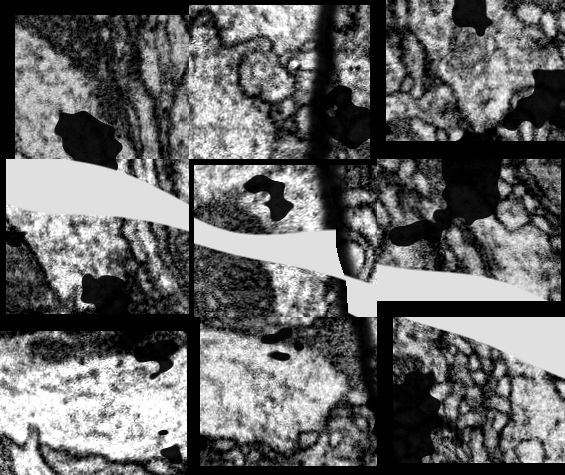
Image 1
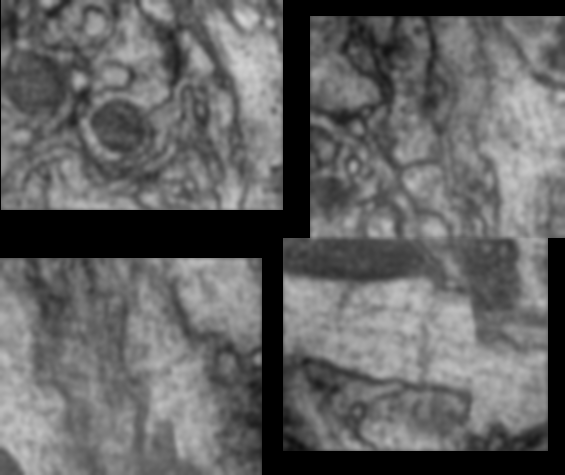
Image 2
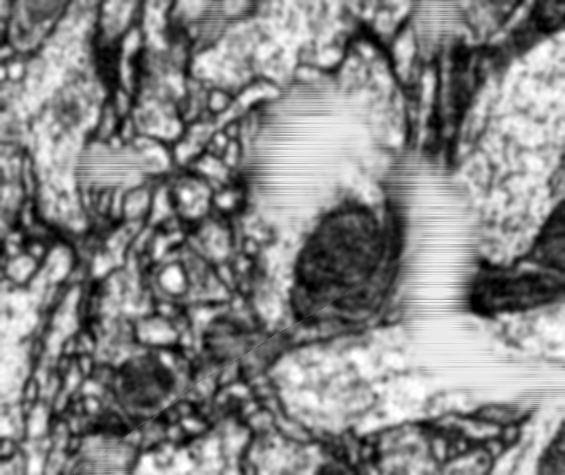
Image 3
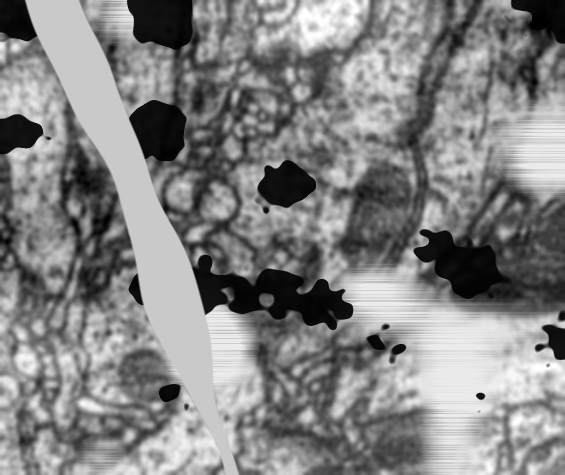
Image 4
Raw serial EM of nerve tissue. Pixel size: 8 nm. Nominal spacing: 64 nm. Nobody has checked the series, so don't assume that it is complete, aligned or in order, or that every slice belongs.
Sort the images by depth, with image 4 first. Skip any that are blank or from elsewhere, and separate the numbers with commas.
4, 2, 3, 1

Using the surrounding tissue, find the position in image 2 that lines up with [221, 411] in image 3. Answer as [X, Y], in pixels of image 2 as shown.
[78, 173]

